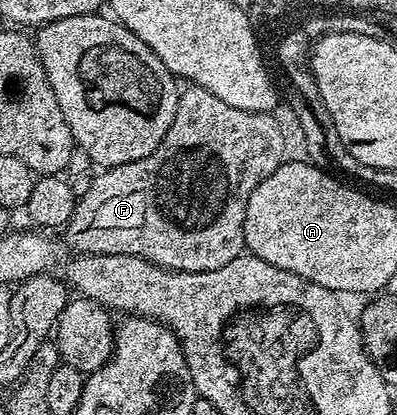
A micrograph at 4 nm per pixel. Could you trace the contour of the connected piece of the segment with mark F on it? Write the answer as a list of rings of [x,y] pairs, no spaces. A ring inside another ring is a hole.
[[[189,85],[177,96],[175,121],[167,129],[167,137],[143,161],[107,167],[93,175],[91,189],[78,198],[77,208],[63,228],[65,239],[82,255],[134,255],[169,271],[203,273],[223,269],[245,251],[243,221],[247,217],[247,201],[259,185],[275,169],[281,154],[281,137],[277,127],[265,118],[264,111],[244,111],[219,101],[215,93]]]

